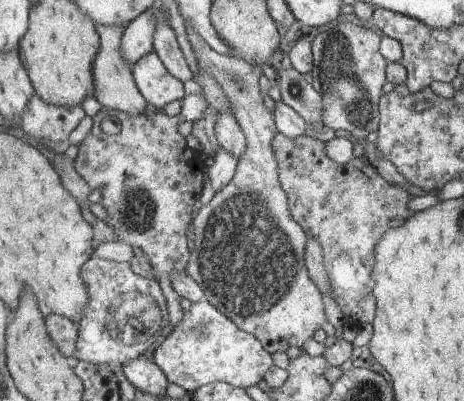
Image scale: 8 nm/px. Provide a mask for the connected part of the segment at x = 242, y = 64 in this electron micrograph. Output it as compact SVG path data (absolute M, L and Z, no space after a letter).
M186 25L186 30L189 42L192 44L197 59L223 86L228 100L235 108L238 124L242 127L245 138L247 138L247 142L249 142L245 155L238 159L237 172L235 172L235 176L233 176L231 183L224 190L215 192L209 203L201 207L192 221L194 247L191 250L193 256L191 257L191 262L186 271L195 281L199 282L200 286L206 292L207 299L215 309L219 309L223 316L229 318L239 329L255 336L262 345L265 346L265 349L267 349L269 353L285 353L289 348L293 347L298 347L301 350L303 346L315 336L315 332L321 329L323 322L327 320L327 314L325 314L325 302L323 302L323 296L321 296L322 291L312 280L307 265L305 265L304 251L307 247L308 234L305 233L305 230L292 216L292 210L289 207L288 193L284 190L280 182L280 164L276 160L275 152L272 150L272 141L279 131L276 126L276 121L274 120L274 114L271 114L271 112L267 110L267 106L265 106L265 102L263 102L264 96L261 96L261 92L259 92L259 78L261 78L262 70L260 67L253 67L241 58L237 58L233 55L221 55L213 51L210 48L210 45L192 27Z

